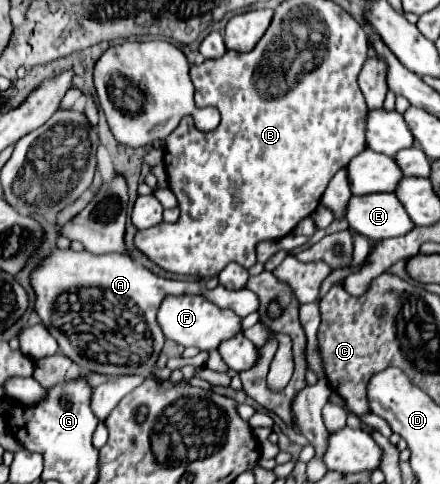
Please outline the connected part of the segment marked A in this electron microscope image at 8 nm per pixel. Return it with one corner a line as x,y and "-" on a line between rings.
56,249
38,269
32,273
32,287
36,291
36,313
48,327
52,337
58,341
60,351
70,357
82,371
94,371
102,375
142,375
146,377
156,365
158,355
164,347
164,333
156,321
156,313
168,295
190,295
200,293
200,281
178,281
164,279
150,269
136,265
130,257
116,253
92,255
88,251
62,251

